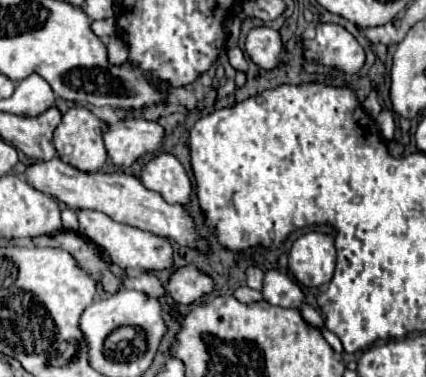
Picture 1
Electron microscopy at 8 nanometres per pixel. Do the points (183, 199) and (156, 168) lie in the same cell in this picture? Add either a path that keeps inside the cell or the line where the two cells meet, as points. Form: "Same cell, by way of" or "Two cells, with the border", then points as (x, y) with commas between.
Same cell, by way of (167, 195)

